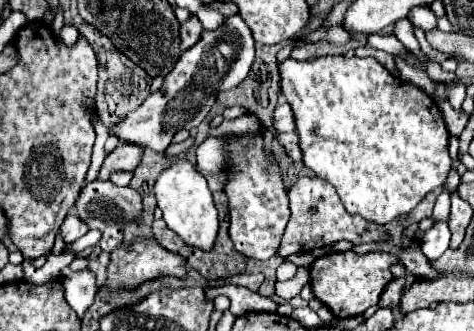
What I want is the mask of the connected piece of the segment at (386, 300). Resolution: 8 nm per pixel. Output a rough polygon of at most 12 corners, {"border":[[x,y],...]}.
{"border":[[393,279],[379,307],[399,307],[405,279]]}

